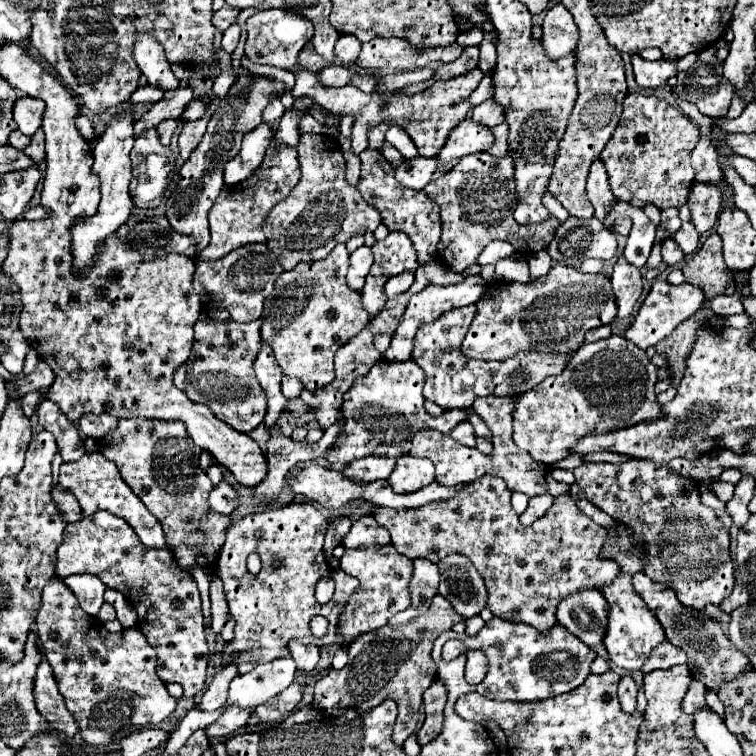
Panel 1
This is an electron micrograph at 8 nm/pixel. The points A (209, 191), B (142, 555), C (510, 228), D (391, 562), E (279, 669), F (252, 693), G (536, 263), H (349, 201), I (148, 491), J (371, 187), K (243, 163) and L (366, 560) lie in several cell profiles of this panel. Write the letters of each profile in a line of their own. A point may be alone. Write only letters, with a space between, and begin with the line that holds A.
A
B
C
D L
E F
G
H
I
J
K

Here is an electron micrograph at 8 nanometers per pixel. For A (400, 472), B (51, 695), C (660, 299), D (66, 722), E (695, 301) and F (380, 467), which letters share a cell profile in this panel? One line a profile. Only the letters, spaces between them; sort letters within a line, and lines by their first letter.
A
B D
C E
F

